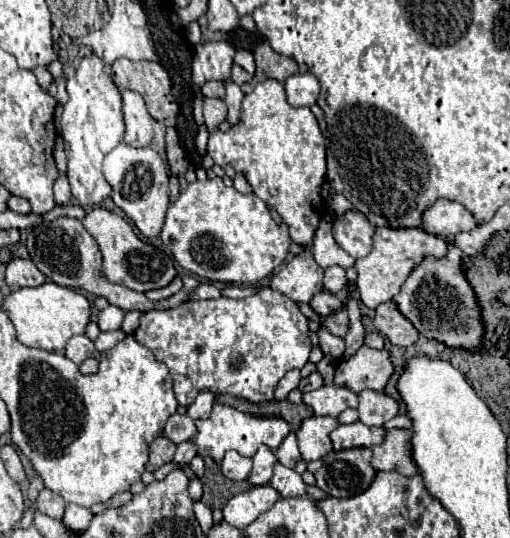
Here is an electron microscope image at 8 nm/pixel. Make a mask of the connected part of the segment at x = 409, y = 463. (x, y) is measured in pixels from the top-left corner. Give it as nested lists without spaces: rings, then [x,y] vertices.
[[[392,429],[386,433],[382,445],[372,447],[372,467],[376,471],[396,471],[400,475],[412,477],[418,473],[418,465],[412,459],[412,431]]]

